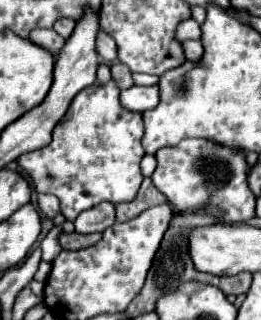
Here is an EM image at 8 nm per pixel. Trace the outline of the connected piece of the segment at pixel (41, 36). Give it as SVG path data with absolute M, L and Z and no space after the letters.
M33 29L29 35L29 41L47 49L53 57L59 55L59 51L63 49L65 39L61 35L57 35L53 29Z

